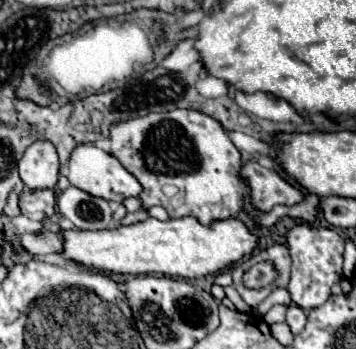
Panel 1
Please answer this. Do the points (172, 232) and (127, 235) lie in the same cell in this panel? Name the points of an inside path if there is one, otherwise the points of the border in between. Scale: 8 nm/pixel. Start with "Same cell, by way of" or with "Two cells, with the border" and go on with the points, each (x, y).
Same cell, by way of (150, 238)

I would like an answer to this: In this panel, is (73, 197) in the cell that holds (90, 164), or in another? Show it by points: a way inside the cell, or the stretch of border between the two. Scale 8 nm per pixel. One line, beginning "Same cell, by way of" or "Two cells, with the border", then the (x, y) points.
Two cells, with the border (72, 186), (76, 186), (76, 188), (92, 194), (92, 196), (109, 200), (113, 204)

